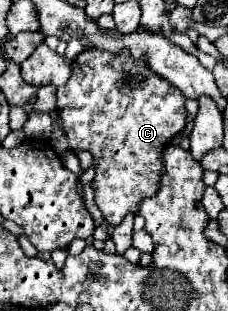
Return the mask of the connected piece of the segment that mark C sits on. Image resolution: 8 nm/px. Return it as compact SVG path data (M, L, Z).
M100 49L82 51L72 63L72 77L68 85L58 89L58 115L64 125L70 147L86 149L94 155L96 177L92 179L96 205L102 211L102 217L110 225L118 225L124 219L124 213L136 213L136 205L158 189L158 179L162 171L162 151L170 139L184 129L186 123L186 97L172 83L154 75L150 69L142 67L132 57L122 57L120 53L104 53Z

